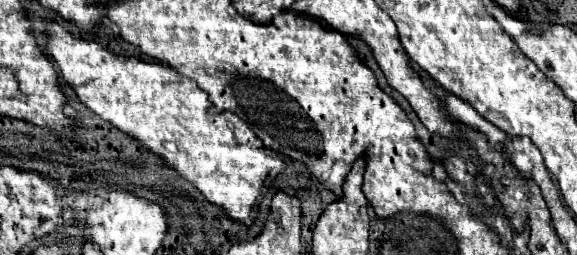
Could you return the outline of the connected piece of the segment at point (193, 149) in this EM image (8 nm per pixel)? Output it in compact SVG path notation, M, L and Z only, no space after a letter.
M48 24L48 56L58 64L62 78L76 90L82 104L86 104L100 118L114 124L118 130L126 132L138 140L148 152L162 158L162 162L184 176L202 198L214 206L220 206L226 216L238 224L252 226L256 216L252 216L258 202L260 190L266 184L266 178L274 170L284 170L284 160L278 152L264 148L264 144L254 136L254 132L234 116L232 112L214 112L208 94L196 86L194 80L180 76L174 68L162 64L148 64L138 58L122 58L104 50L94 40L78 40L62 26Z

